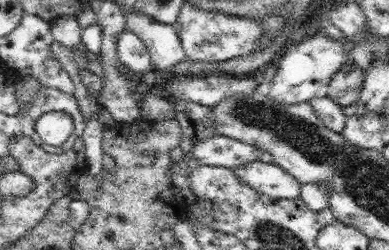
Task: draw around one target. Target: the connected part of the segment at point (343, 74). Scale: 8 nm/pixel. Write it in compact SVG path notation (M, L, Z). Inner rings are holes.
M350 59L331 78L327 97L342 108L355 104L360 99L364 81L365 71Z

